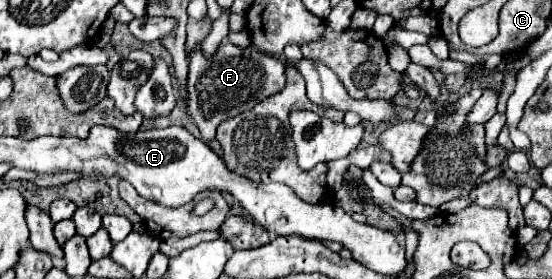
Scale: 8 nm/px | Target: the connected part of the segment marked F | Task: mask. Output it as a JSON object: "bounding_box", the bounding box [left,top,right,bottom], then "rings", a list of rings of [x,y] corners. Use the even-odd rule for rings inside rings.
{"bounding_box":[188,43,284,141],"rings":[[[200,43],[188,53],[188,113],[196,123],[202,141],[214,141],[216,127],[238,113],[250,111],[258,101],[278,93],[284,87],[284,63],[276,57],[264,55],[254,47],[236,47],[232,43],[220,45],[212,57],[204,57]]]}

